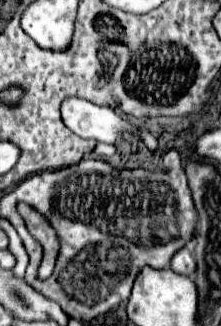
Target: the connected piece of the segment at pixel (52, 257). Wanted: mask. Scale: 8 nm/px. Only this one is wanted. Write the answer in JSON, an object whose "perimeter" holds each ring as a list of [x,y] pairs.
{"perimeter":[[[27,211],[25,223],[27,223],[27,229],[31,231],[31,235],[35,239],[39,239],[43,245],[43,261],[39,267],[39,277],[47,279],[53,273],[53,267],[55,267],[55,261],[59,255],[59,237],[47,217],[31,217]]]}

